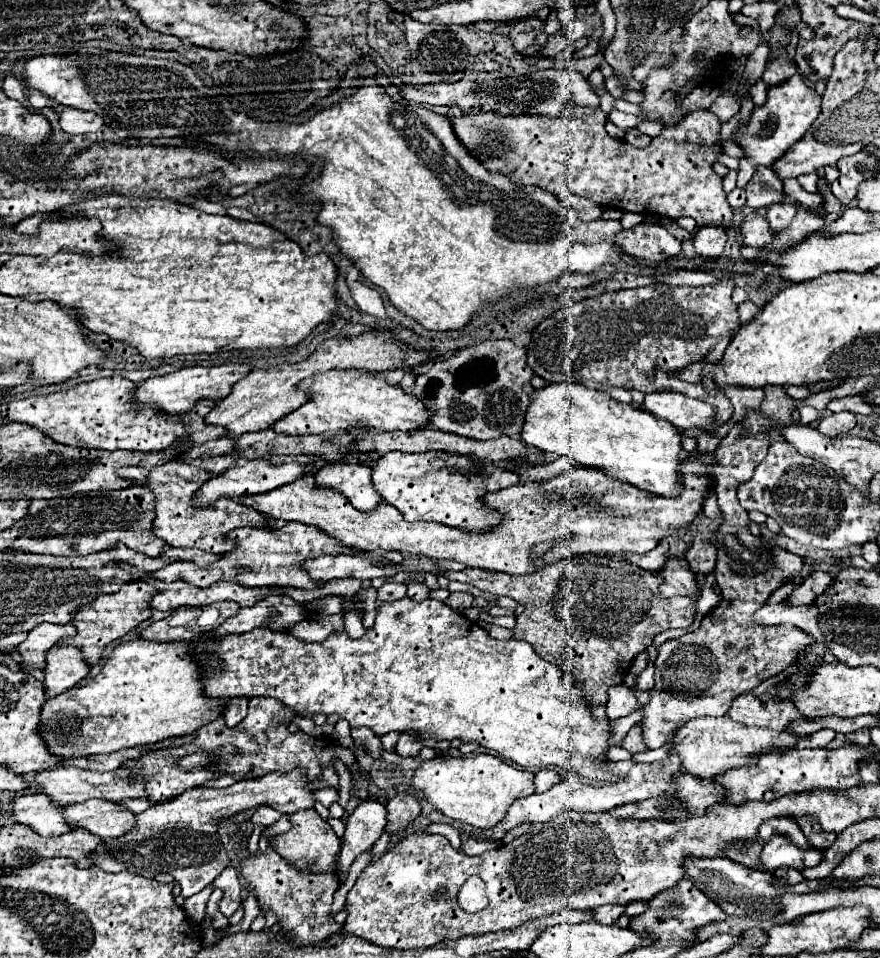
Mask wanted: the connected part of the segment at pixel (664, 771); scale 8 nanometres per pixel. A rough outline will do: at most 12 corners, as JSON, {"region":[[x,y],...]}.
{"region":[[680,760],[606,764],[624,778],[592,786],[560,778],[544,794],[514,800],[482,840],[566,810],[608,812],[672,790]]}

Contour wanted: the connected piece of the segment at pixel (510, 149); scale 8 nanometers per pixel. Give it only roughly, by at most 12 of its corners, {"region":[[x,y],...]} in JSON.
{"region":[[600,108],[466,112],[492,172],[560,198],[730,226],[708,110],[646,148]]}

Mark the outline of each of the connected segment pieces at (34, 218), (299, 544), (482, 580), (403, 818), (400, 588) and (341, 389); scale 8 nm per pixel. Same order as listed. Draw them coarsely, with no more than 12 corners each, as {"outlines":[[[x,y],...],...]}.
{"outlines":[[[32,214],[20,220],[14,230],[20,234],[38,234],[46,214]],[[300,522],[234,528],[234,552],[198,568],[174,560],[162,582],[246,588],[316,582],[302,562],[322,554],[360,554]],[[628,560],[446,578],[526,610],[514,638],[606,704],[656,634],[694,622]],[[414,796],[388,800],[384,832],[396,836],[420,814]],[[386,582],[378,590],[378,604],[406,596],[406,584]],[[370,372],[302,380],[308,402],[278,434],[416,430],[424,404]]]}

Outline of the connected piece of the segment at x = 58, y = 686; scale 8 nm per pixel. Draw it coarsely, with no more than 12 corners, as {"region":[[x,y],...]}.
{"region":[[78,648],[46,652],[44,690],[56,696],[88,674]]}

